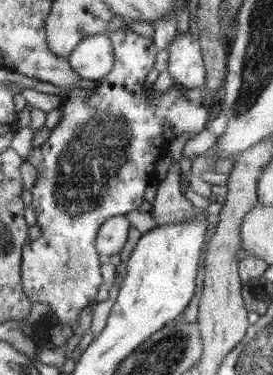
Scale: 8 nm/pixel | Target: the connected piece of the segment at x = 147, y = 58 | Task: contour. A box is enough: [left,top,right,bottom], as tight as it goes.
[21,25,210,334]

